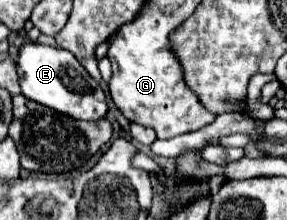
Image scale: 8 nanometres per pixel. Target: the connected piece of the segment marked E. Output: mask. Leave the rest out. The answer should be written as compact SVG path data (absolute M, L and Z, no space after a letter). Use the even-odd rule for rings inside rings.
M28 43L20 49L16 63L22 93L28 99L80 121L100 121L100 117L106 117L108 103L102 87L86 73L86 69L78 63L78 59L72 53L60 47Z

